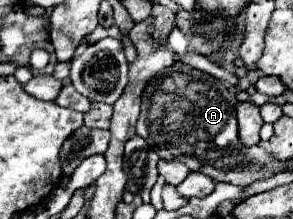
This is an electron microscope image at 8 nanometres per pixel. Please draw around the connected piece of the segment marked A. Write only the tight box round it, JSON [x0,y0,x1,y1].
[136,63,276,187]

